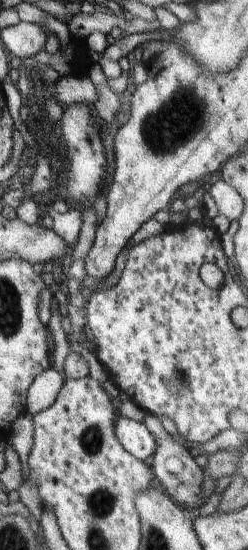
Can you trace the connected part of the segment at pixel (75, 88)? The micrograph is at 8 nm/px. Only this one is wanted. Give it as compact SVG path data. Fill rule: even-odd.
M69 75L60 77L56 84L56 101L62 103L96 103L98 101L98 91L92 81L86 76Z

